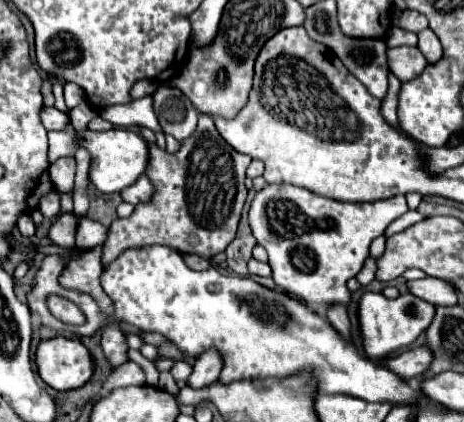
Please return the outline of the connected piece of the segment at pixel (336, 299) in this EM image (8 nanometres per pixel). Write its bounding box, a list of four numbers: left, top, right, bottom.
[249,185,407,305]

